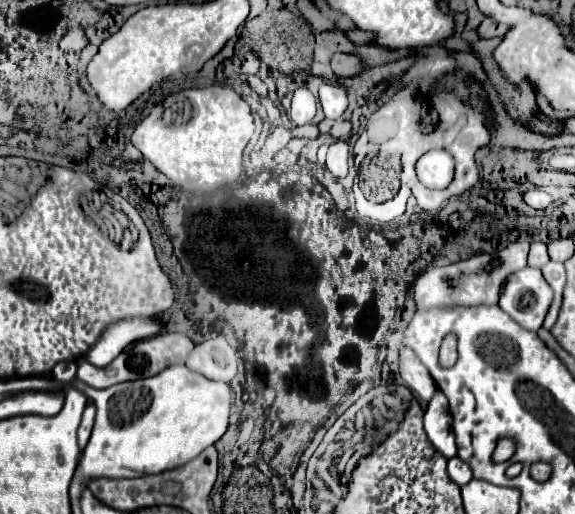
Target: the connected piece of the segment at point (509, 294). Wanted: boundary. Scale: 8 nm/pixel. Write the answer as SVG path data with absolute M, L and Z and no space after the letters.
M524 267L506 279L500 295L500 307L528 331L538 331L552 305L552 287L548 287L540 269Z

